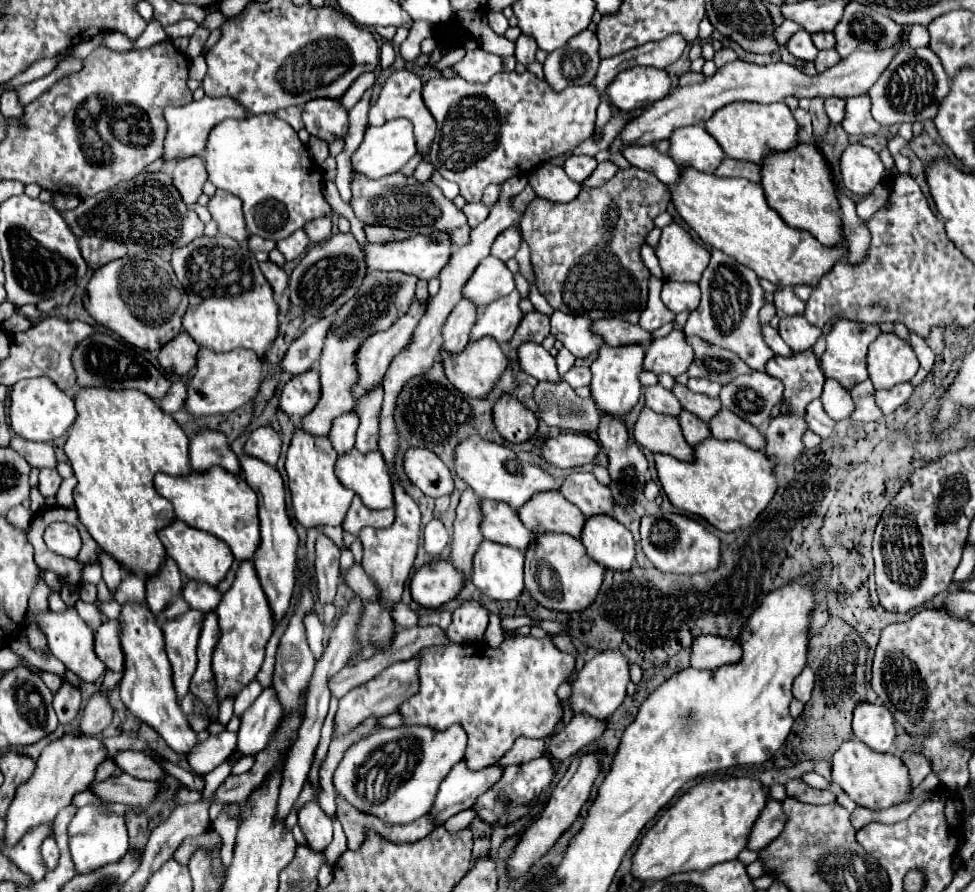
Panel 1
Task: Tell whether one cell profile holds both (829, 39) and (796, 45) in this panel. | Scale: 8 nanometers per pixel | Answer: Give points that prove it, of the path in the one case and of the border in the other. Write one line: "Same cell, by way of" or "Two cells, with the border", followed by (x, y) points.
Two cells, with the border (812, 34), (813, 44), (815, 44), (815, 46), (820, 51)

